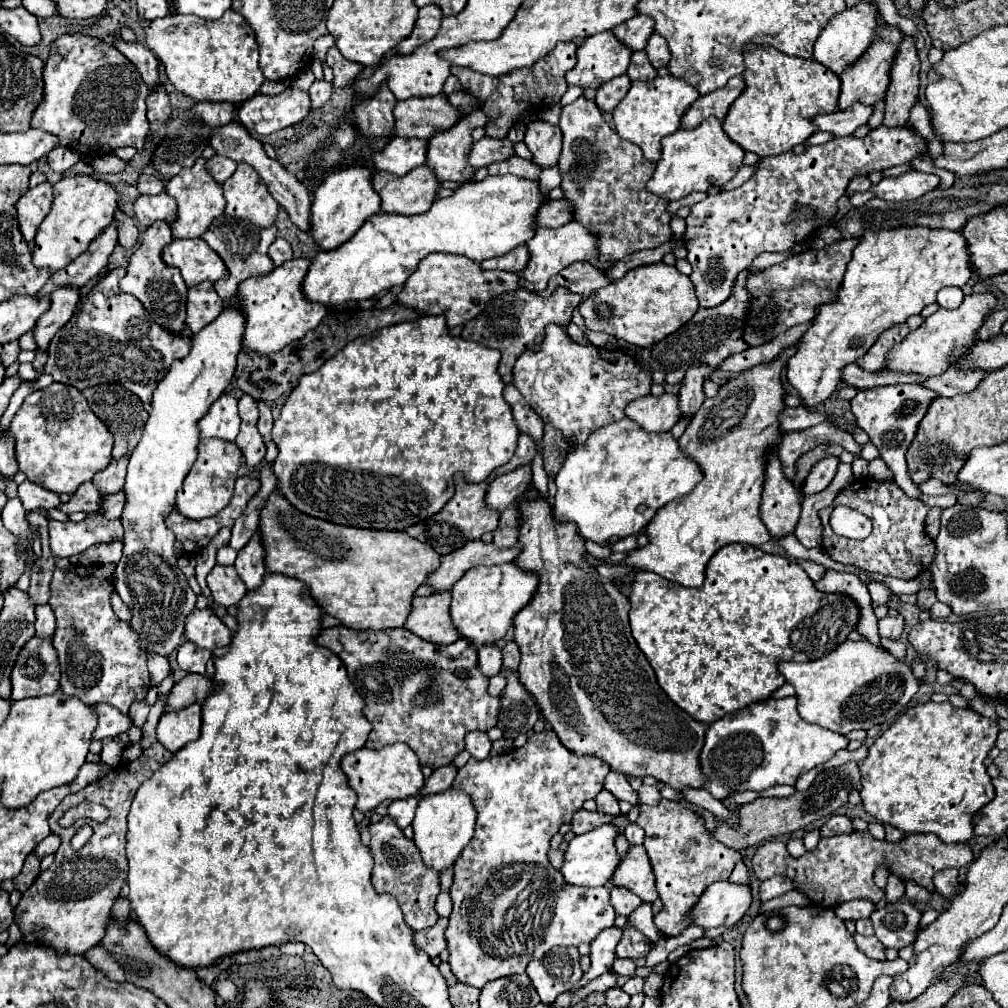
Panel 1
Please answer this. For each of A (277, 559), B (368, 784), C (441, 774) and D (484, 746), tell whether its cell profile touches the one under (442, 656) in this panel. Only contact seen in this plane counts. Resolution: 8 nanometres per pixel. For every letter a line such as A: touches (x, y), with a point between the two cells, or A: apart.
A: touches (370, 629)
B: touches (396, 743)
C: touches (442, 765)
D: touches (470, 731)

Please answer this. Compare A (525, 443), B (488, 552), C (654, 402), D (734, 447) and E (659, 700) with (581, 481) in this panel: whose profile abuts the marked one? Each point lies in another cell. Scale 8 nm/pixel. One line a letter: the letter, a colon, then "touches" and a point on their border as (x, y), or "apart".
A: apart
B: apart
C: touches (642, 427)
D: touches (691, 490)
E: touches (578, 533)

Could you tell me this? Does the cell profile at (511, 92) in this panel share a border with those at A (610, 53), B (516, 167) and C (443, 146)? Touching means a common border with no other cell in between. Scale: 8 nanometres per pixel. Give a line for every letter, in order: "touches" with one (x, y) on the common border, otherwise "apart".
A: touches (572, 67)
B: apart
C: touches (486, 114)

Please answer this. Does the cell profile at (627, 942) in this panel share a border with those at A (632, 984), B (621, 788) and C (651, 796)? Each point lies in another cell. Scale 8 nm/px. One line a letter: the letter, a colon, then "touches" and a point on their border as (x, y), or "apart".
A: apart
B: apart
C: apart

